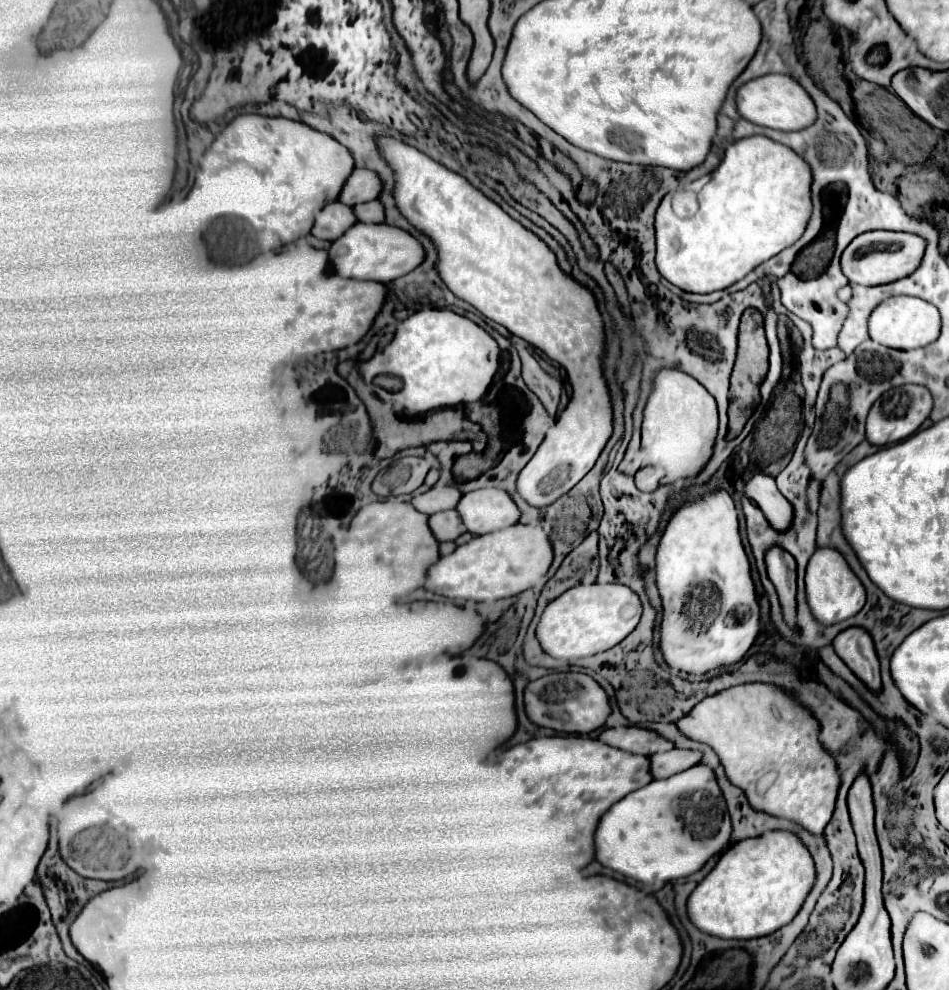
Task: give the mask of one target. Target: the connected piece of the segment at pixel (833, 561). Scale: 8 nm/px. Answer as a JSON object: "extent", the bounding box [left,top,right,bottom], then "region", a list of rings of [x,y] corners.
{"extent":[805,547,865,625],"region":[[[821,547],[815,549],[807,563],[807,575],[805,575],[805,587],[807,587],[807,601],[815,615],[815,619],[821,619],[821,623],[831,625],[837,621],[843,621],[855,613],[859,613],[865,605],[865,587],[859,581],[859,577],[851,571],[843,555],[833,547]]]}

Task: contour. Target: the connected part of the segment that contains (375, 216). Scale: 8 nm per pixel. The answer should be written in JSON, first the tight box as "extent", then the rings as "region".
{"extent":[355,201,385,223],"region":[[[371,201],[363,205],[355,205],[355,215],[363,223],[385,223],[385,207],[381,201]]]}

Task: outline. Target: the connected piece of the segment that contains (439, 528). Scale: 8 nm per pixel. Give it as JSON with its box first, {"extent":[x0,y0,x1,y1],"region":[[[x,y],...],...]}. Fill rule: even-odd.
{"extent":[429,509,467,541],"region":[[[455,509],[435,513],[429,519],[431,519],[431,531],[435,531],[435,537],[439,541],[455,541],[459,535],[467,531]]]}

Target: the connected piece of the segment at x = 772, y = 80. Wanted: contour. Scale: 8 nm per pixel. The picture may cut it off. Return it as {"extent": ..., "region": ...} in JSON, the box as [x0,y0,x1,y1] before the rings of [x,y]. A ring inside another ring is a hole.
{"extent":[737,73,817,131],"region":[[[781,73],[763,75],[755,81],[745,83],[737,93],[737,107],[743,119],[749,119],[751,123],[757,123],[763,127],[781,129],[781,131],[801,131],[811,123],[815,123],[817,119],[817,107],[811,95],[801,87],[797,79]]]}

